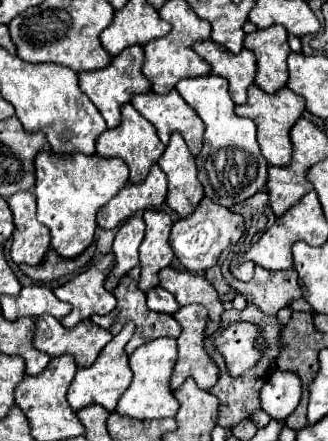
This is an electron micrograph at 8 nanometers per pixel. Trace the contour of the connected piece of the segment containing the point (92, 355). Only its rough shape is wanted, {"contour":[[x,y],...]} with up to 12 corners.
{"contour":[[36,319],[34,347],[90,367],[112,337],[90,319],[66,329]]}

